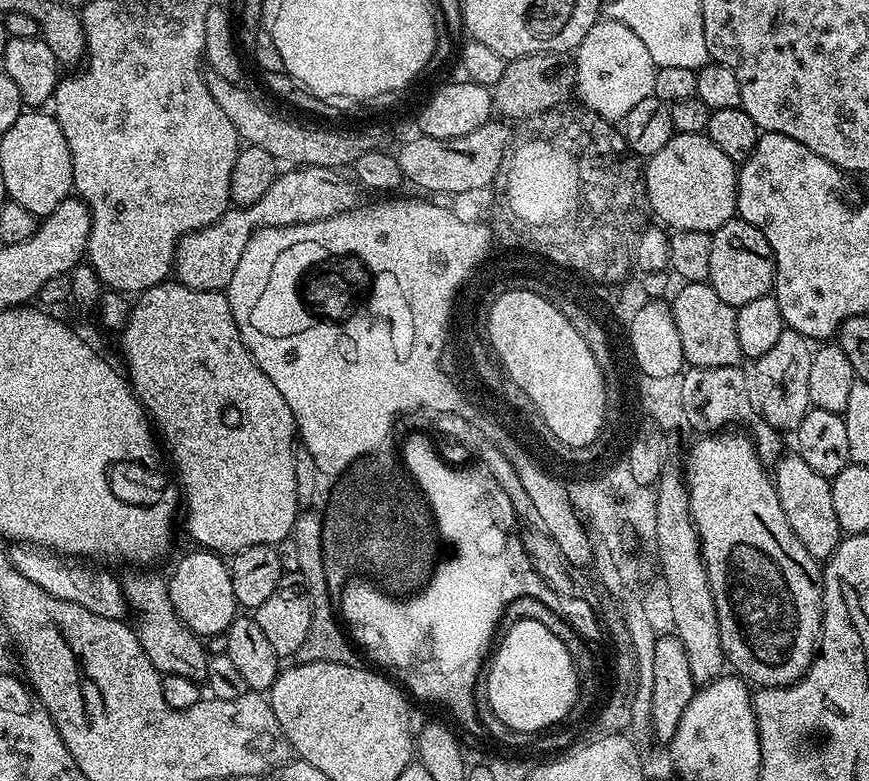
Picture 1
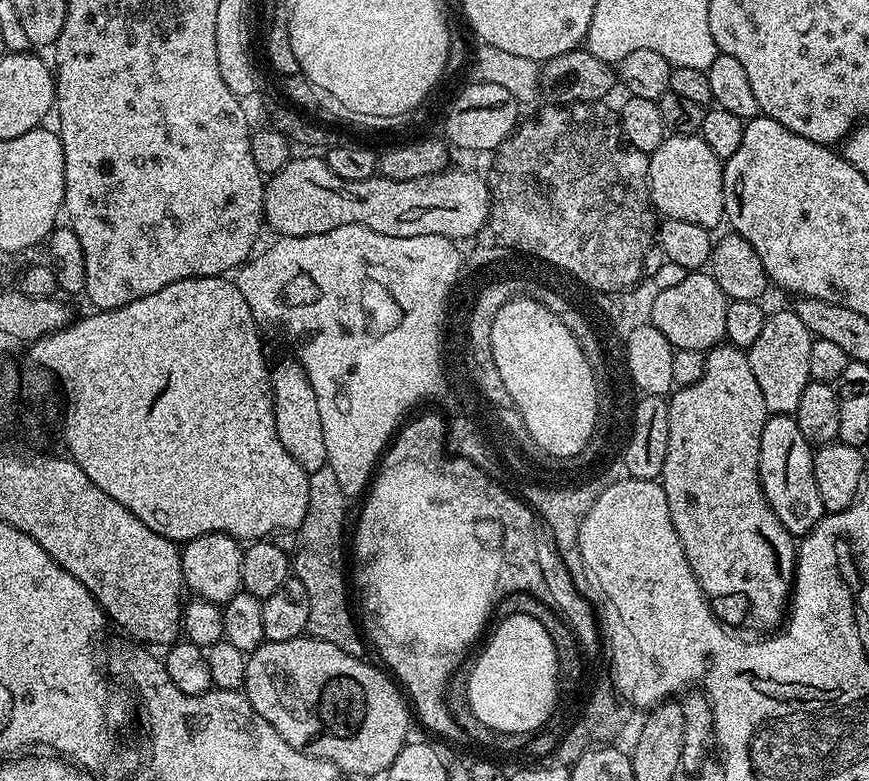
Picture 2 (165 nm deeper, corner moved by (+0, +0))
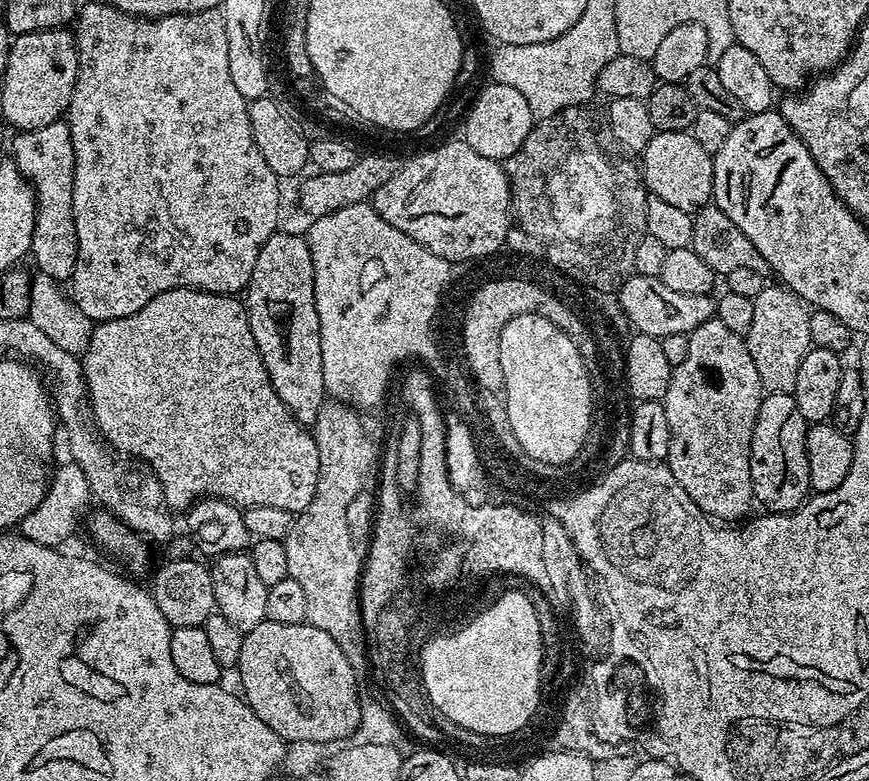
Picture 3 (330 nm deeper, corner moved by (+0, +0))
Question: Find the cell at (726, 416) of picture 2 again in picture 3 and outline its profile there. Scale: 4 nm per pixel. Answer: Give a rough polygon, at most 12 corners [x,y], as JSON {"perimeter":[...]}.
{"perimeter":[[688,333],[662,401],[666,463],[706,515],[754,508],[766,395],[747,339]]}

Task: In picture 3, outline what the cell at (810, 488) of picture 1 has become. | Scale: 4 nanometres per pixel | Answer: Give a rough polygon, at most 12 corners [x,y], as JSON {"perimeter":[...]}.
{"perimeter":[[769,392],[750,442],[755,503],[794,512],[812,492],[810,425]]}

